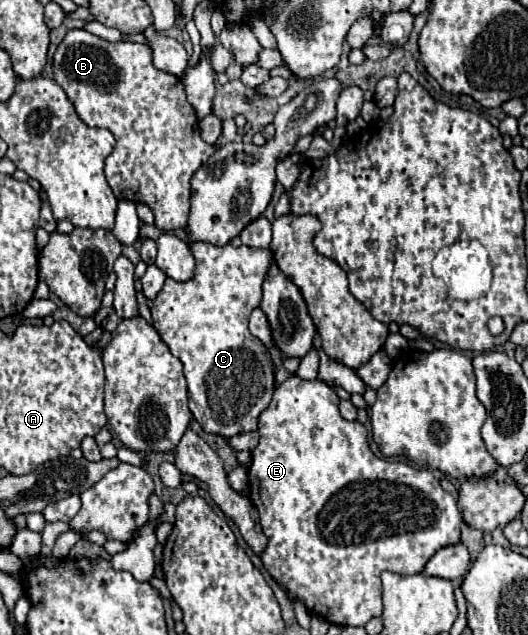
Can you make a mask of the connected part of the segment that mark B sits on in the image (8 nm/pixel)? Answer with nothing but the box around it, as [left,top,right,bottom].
[53,28,215,232]

